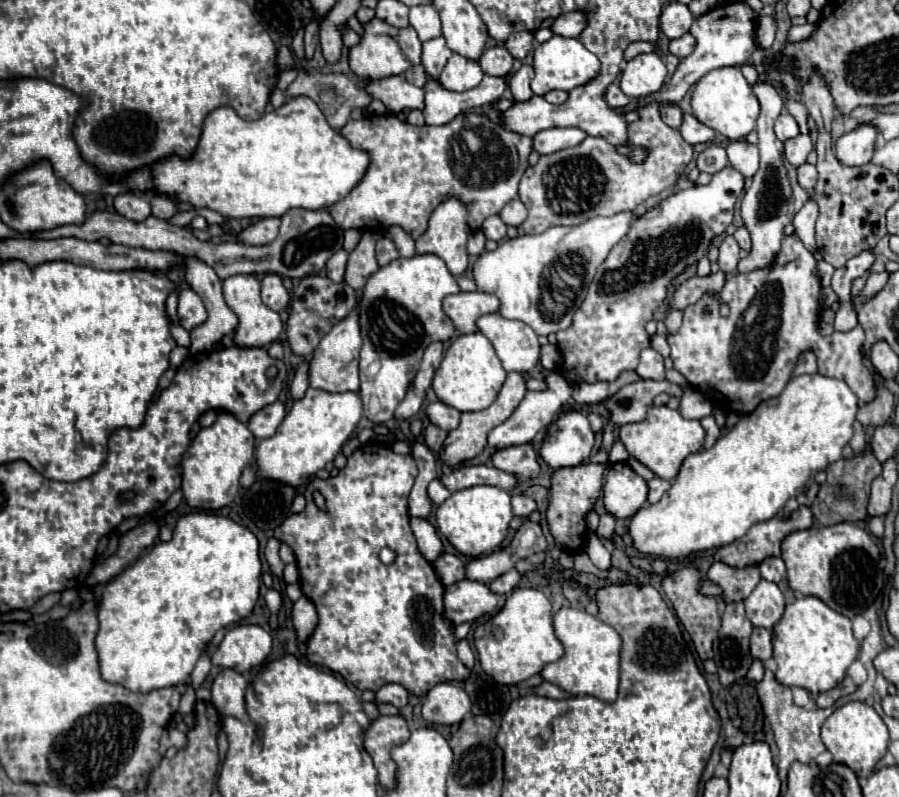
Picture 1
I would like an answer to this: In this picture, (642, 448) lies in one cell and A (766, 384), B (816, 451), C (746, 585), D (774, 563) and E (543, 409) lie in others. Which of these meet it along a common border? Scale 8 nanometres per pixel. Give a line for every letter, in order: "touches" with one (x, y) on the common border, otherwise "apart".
A: apart
B: touches (682, 463)
C: apart
D: apart
E: apart

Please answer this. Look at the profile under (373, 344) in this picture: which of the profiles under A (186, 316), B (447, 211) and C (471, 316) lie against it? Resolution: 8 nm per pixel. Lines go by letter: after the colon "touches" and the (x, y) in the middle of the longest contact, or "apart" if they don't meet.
A: apart
B: touches (442, 260)
C: touches (446, 312)

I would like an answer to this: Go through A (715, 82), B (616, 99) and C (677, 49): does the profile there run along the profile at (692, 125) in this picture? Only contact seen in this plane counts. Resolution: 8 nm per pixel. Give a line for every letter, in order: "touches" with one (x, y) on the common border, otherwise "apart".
A: touches (702, 123)
B: apart
C: apart

